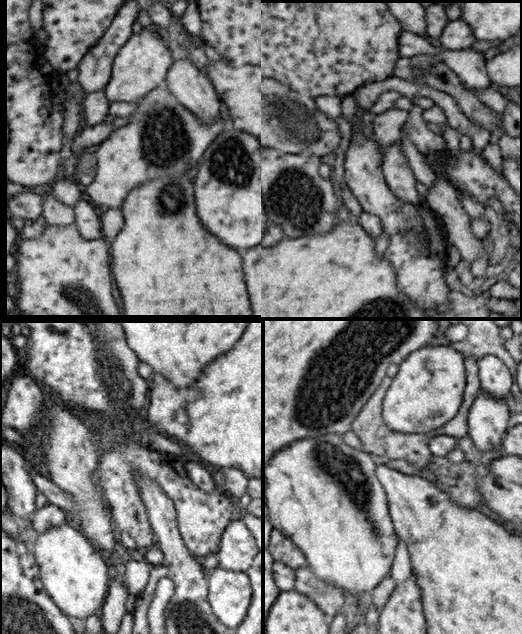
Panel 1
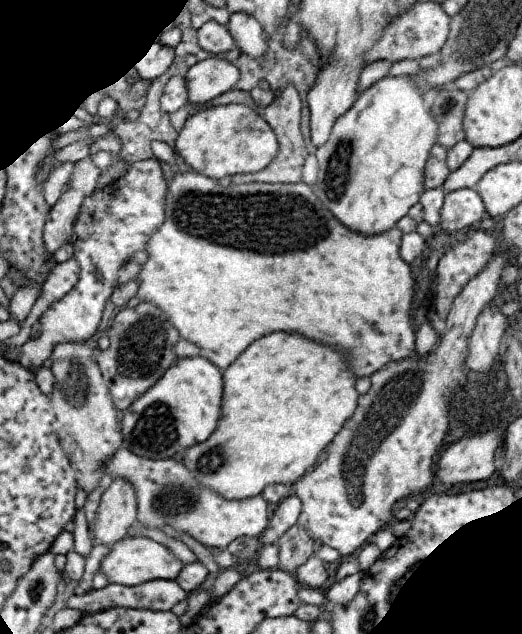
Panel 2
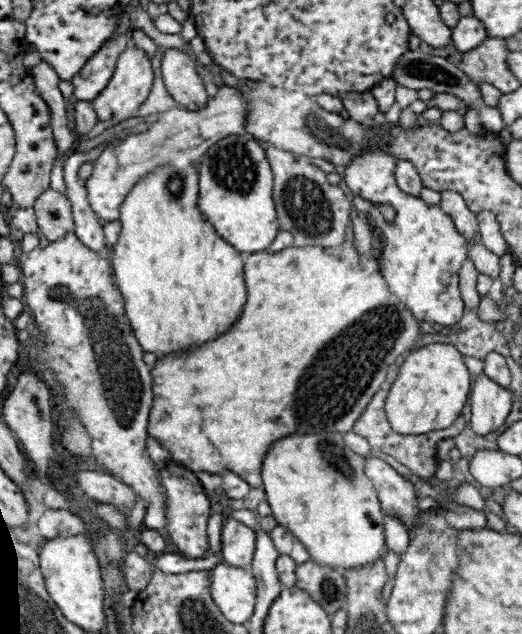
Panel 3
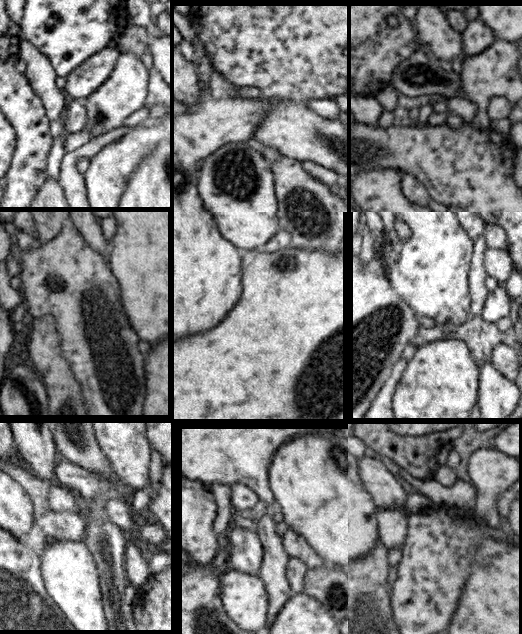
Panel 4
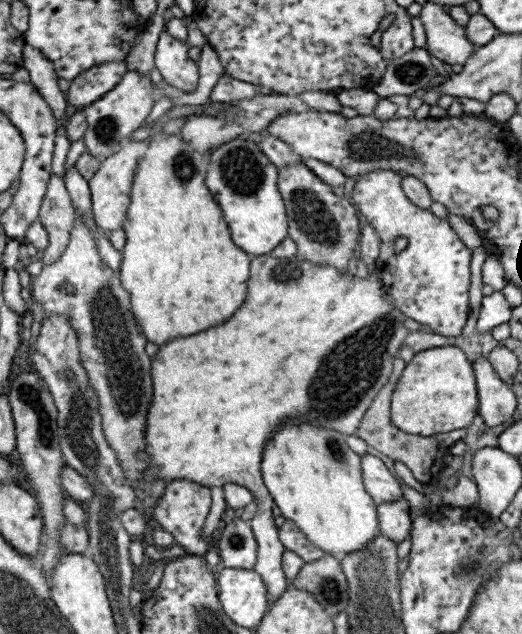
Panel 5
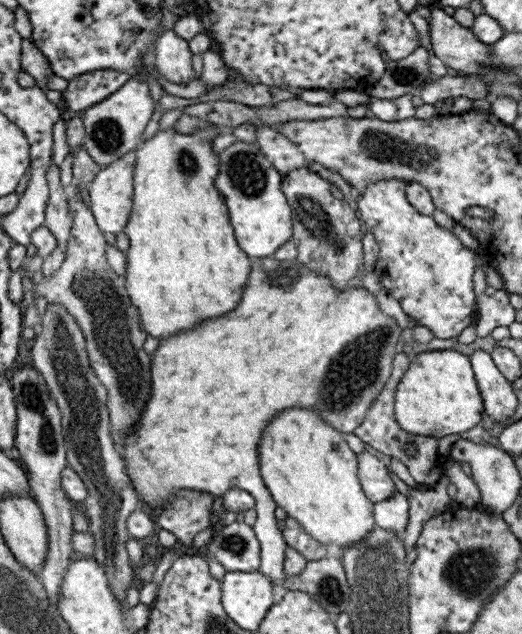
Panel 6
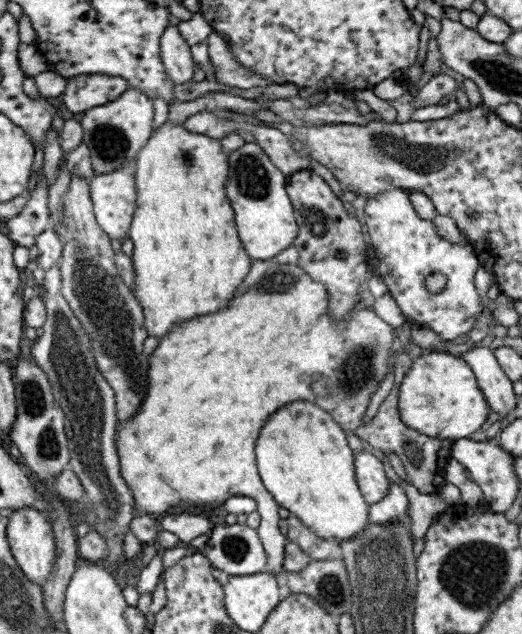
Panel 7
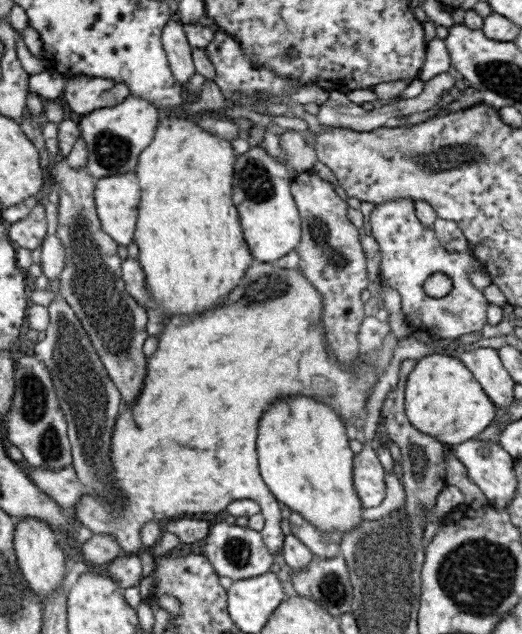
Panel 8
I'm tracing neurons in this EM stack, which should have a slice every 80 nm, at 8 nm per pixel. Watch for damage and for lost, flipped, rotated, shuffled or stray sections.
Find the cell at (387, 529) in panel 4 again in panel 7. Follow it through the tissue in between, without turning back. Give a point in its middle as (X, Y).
(392, 509)

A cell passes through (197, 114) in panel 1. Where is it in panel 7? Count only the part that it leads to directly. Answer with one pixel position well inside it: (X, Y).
(176, 55)

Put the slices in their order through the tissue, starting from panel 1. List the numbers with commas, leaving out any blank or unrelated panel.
1, 2, 3, 4, 5, 6, 7, 8

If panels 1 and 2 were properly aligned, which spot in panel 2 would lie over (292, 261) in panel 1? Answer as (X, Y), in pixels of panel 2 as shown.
(194, 323)

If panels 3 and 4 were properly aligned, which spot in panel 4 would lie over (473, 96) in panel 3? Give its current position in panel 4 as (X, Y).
(476, 101)

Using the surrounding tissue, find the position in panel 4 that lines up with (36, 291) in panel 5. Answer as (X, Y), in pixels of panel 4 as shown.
(29, 283)

